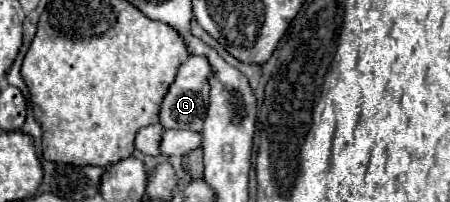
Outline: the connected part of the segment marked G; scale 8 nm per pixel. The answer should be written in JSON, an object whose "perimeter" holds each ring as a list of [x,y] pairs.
{"perimeter":[[[190,55],[186,63],[180,65],[178,75],[170,85],[168,93],[164,95],[164,101],[160,107],[160,125],[164,129],[188,129],[198,133],[202,131],[202,123],[208,107],[208,91],[210,91],[208,79],[210,79],[210,63],[206,63],[206,59]]]}

